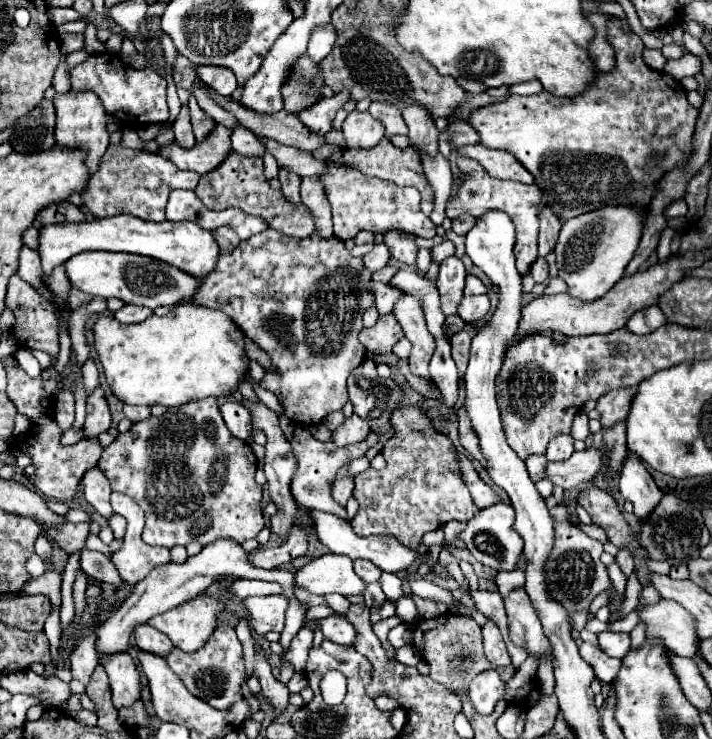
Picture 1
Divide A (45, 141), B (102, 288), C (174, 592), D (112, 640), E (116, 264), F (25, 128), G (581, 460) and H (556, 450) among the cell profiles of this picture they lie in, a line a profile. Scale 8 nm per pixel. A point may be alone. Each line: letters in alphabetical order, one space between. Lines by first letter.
A F
B E
C D
G
H

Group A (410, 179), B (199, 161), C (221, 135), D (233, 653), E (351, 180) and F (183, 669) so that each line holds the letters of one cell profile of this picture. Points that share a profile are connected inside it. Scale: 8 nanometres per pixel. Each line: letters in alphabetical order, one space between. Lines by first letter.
A
B C
D F
E

